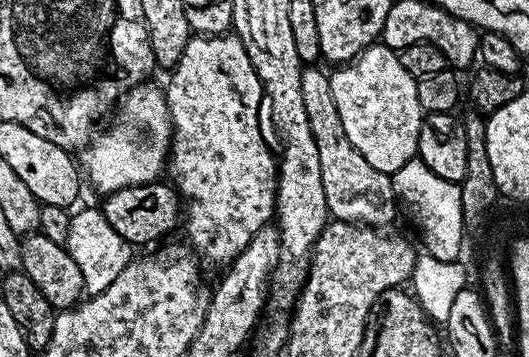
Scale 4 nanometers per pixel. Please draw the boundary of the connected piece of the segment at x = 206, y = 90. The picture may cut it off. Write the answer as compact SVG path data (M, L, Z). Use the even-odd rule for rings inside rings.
M234 34L192 35L169 76L171 81L165 84L173 129L169 176L171 172L174 187L186 200L185 228L187 224L191 244L201 255L224 262L236 260L251 239L272 223L275 214L277 156L271 153L259 125L259 107L265 104L263 83L257 78L257 70L253 70L253 62L249 62L245 46Z

